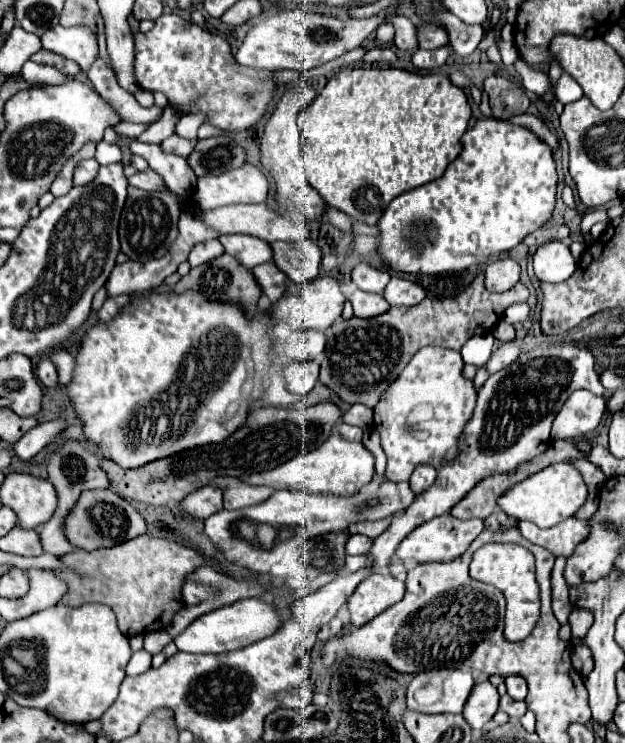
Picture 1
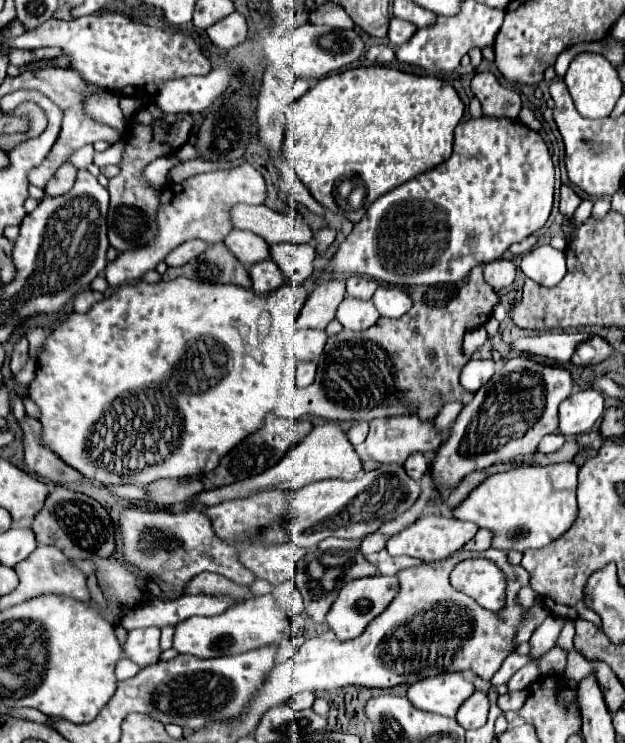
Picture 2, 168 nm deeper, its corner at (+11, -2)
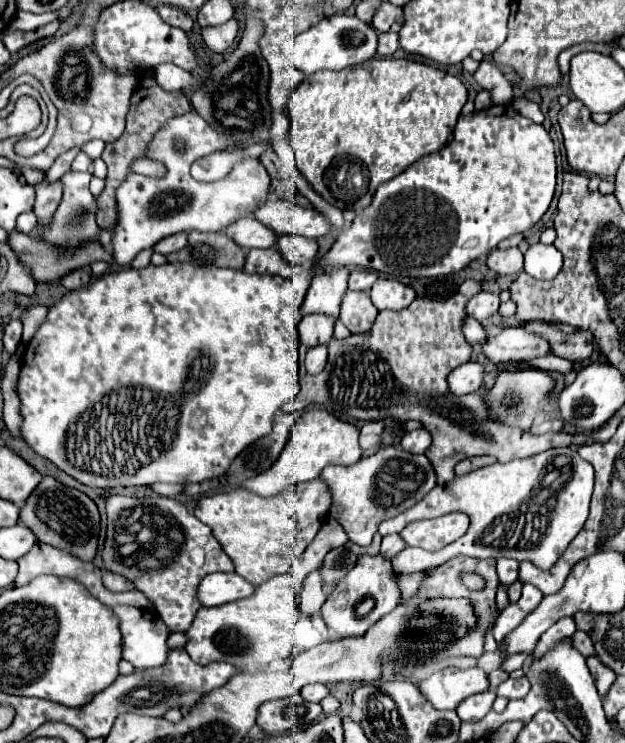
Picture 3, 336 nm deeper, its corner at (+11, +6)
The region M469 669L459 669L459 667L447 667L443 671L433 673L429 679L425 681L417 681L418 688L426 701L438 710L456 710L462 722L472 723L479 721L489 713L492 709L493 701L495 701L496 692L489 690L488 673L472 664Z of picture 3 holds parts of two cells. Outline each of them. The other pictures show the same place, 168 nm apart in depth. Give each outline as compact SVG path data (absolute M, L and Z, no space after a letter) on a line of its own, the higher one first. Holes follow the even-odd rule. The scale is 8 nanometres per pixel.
M472 664L469 669L447 667L433 673L425 681L417 681L418 688L426 701L438 710L456 710L470 695L481 694L490 687L488 673Z
M494 690L482 691L481 694L470 695L456 708L457 716L462 722L472 723L479 721L492 709L496 692Z

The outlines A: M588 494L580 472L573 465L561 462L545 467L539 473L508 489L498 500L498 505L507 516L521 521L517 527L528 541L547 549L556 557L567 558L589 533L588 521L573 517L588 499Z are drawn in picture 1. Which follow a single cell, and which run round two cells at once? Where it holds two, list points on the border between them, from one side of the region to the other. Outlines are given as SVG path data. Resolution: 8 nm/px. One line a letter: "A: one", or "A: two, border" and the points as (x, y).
A: two, border (572, 516), (549, 527), (540, 527), (531, 520), (523, 520), (521, 522)

